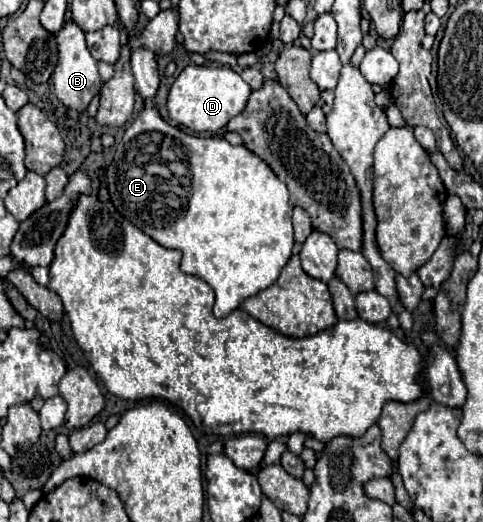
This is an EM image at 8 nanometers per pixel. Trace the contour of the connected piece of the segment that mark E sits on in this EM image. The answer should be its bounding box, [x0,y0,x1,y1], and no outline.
[106,49,294,317]

